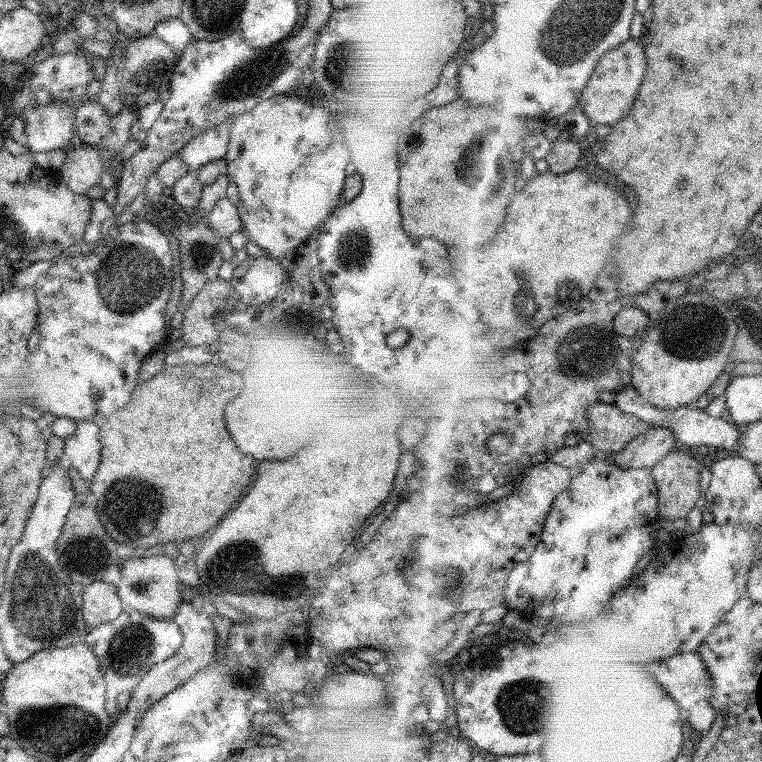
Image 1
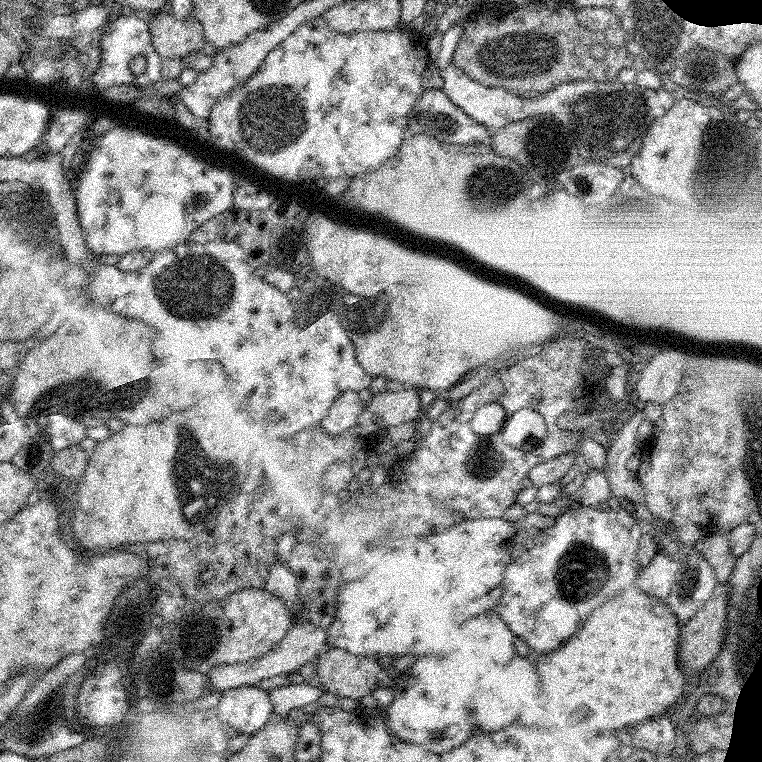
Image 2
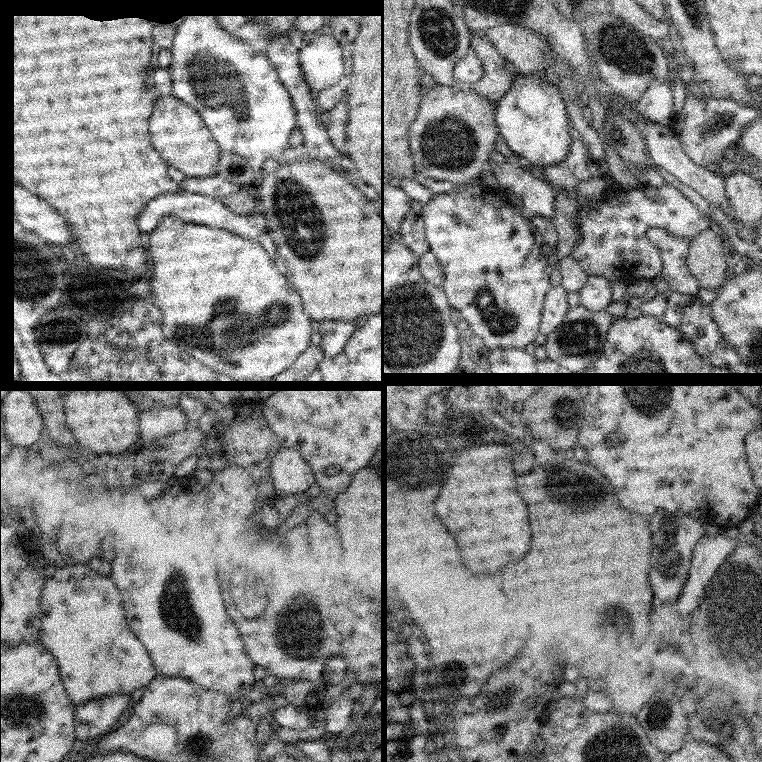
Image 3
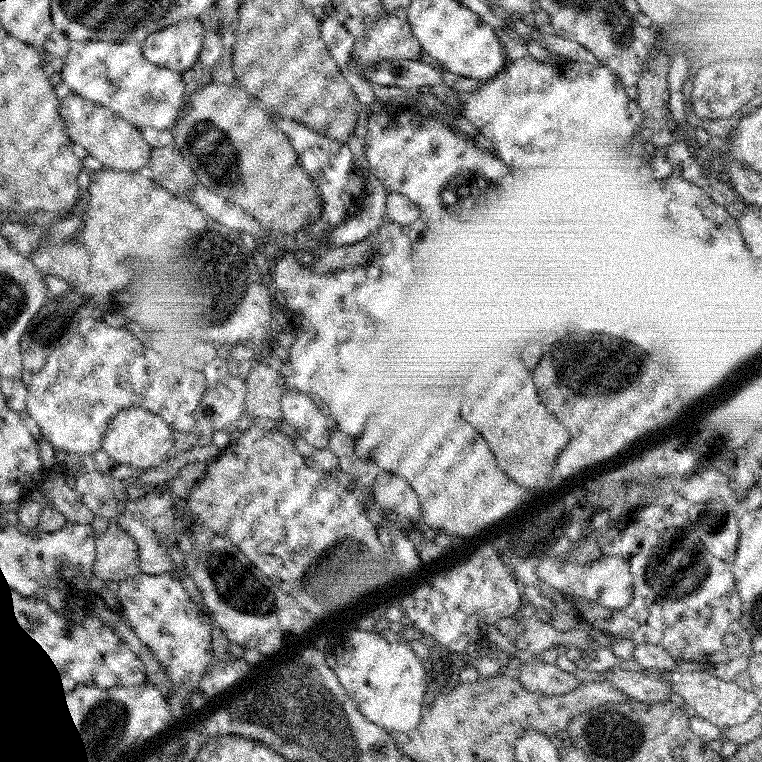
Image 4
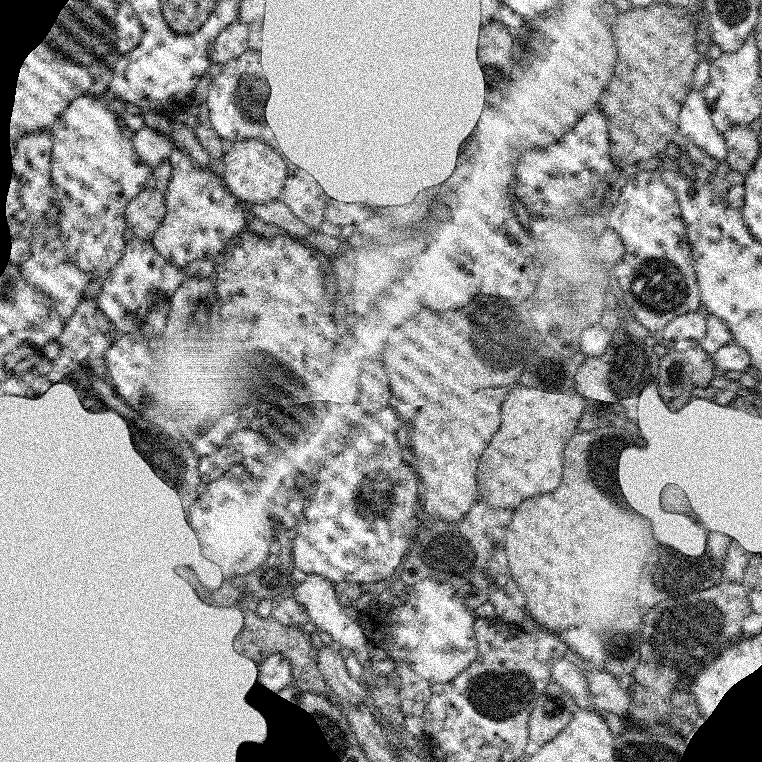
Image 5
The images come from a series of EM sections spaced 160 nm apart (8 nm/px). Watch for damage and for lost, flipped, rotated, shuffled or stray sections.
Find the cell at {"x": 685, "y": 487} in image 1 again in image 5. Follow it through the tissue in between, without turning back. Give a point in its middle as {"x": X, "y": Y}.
{"x": 144, "y": 215}

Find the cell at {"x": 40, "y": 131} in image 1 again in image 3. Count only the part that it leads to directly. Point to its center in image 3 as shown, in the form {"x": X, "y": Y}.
{"x": 745, "y": 195}

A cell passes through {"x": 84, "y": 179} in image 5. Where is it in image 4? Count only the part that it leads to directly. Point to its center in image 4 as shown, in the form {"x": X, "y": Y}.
{"x": 30, "y": 565}

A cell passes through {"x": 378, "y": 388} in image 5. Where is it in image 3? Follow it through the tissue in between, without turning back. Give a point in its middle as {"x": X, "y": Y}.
{"x": 325, "y": 541}

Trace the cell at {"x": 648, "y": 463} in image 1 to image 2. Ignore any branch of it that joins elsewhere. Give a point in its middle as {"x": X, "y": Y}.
{"x": 301, "y": 644}

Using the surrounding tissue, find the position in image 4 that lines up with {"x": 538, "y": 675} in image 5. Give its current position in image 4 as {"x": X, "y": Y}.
{"x": 684, "y": 525}

